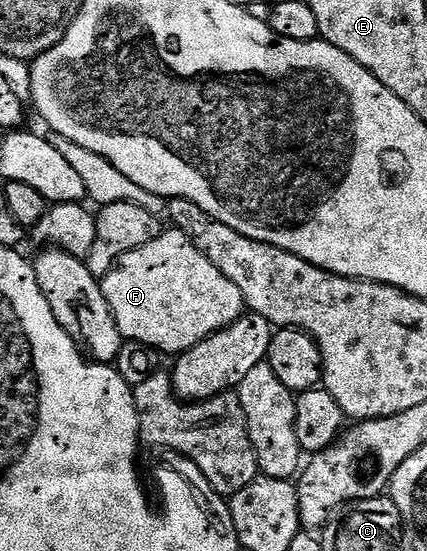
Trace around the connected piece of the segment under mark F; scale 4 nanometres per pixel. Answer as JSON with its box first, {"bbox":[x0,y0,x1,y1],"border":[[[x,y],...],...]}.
{"bbox":[102,229,246,357],"border":[[[175,229],[161,230],[146,245],[123,255],[116,261],[116,266],[103,276],[102,286],[114,321],[125,340],[150,345],[161,353],[169,351],[172,357],[179,356],[181,351],[194,349],[194,345],[198,345],[203,339],[209,339],[214,333],[225,331],[246,311],[238,285],[227,279],[193,245],[186,233]]]}

